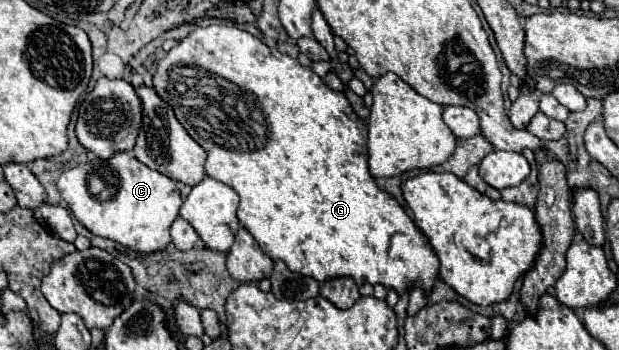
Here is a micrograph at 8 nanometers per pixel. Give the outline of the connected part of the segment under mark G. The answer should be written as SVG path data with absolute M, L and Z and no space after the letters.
M219 23L207 27L195 27L185 39L181 39L157 65L157 71L153 75L151 87L159 93L159 97L169 103L175 111L175 117L185 127L185 131L207 151L207 163L205 171L209 177L233 187L239 195L239 209L237 219L239 223L255 237L255 241L261 245L261 249L271 259L281 259L287 263L289 269L295 269L297 273L303 273L307 277L313 277L315 281L323 283L331 277L353 277L357 285L371 283L383 283L387 289L395 289L399 293L407 291L411 285L421 285L427 293L431 291L437 275L439 275L439 261L433 253L431 245L423 237L423 233L417 229L417 225L411 221L411 217L403 211L403 207L387 193L381 191L371 177L367 169L367 129L363 127L361 119L351 109L347 97L341 91L333 91L325 85L325 81L311 69L299 65L297 59L279 53L277 49L269 49L261 39L253 37L251 33L239 29L235 25Z

